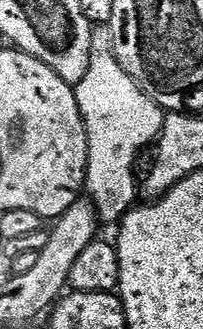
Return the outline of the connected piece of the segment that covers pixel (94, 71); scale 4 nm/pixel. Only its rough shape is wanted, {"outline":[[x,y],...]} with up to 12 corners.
{"outline":[[91,32],[74,84],[100,224],[136,206],[135,158],[165,112]]}

